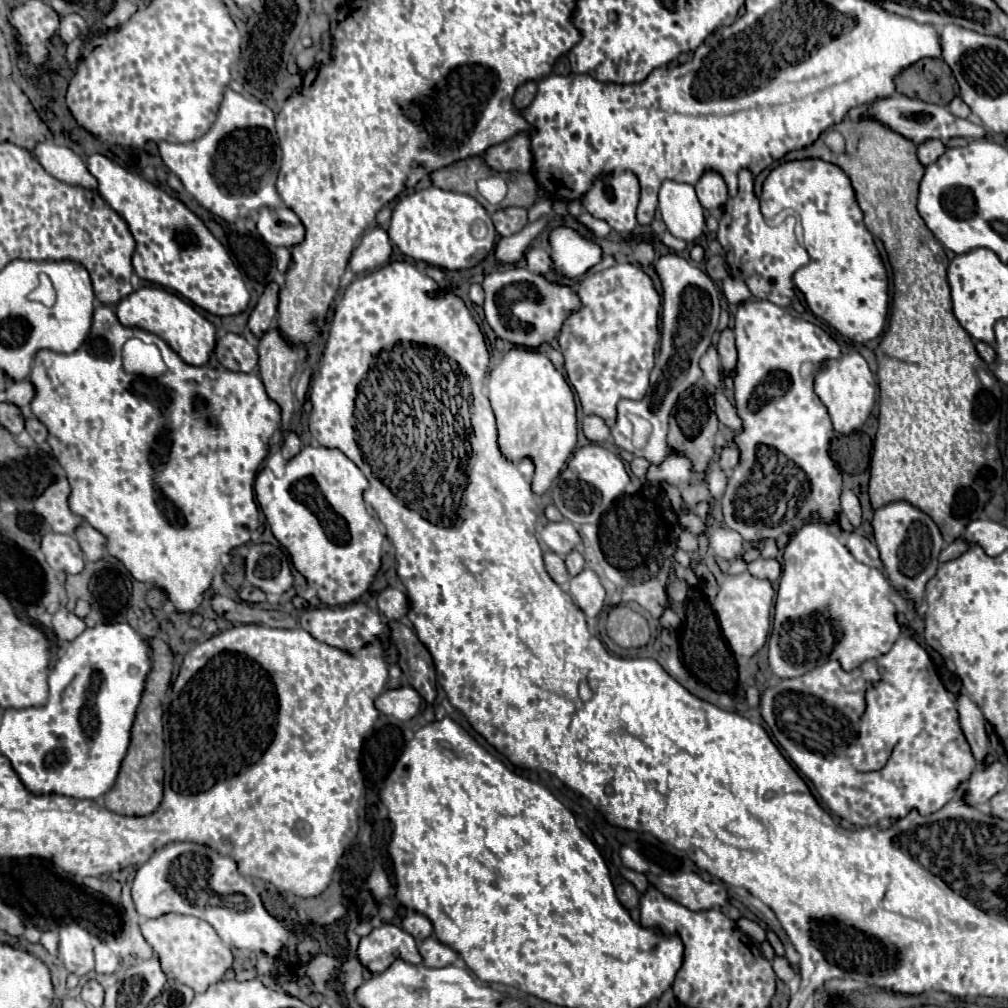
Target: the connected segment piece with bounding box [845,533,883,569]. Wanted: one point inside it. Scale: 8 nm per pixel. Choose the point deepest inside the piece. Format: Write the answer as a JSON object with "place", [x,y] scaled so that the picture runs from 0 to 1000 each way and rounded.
{"place":[855,545]}

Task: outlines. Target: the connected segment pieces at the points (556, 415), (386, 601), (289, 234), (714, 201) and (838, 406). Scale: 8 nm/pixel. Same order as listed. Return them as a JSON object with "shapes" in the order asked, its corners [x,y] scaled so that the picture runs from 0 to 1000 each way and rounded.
{"shapes":[[[[511,344],[487,368],[483,386],[493,418],[493,441],[497,449],[509,459],[525,453],[531,459],[527,487],[539,491],[557,469],[572,439],[572,414],[566,384],[539,350]]],[[[384,582],[376,588],[374,592],[374,600],[376,600],[376,606],[384,612],[384,614],[398,614],[404,610],[406,606],[406,596],[404,596],[404,590],[396,584],[390,584],[390,582]]],[[[261,205],[257,209],[255,229],[271,245],[287,247],[303,237],[303,225],[299,225],[299,217],[295,217],[287,205]]],[[[707,170],[699,172],[691,180],[689,189],[691,189],[691,195],[693,195],[697,207],[703,207],[703,209],[717,205],[721,195],[723,195],[721,193],[721,184],[719,184],[717,176],[713,172],[707,172]]],[[[840,350],[834,356],[820,358],[820,364],[814,364],[811,368],[809,390],[822,406],[822,412],[830,430],[836,430],[836,432],[846,430],[860,418],[868,402],[868,392],[870,392],[868,380],[870,380],[868,372],[864,370],[860,358],[852,350]]]]}

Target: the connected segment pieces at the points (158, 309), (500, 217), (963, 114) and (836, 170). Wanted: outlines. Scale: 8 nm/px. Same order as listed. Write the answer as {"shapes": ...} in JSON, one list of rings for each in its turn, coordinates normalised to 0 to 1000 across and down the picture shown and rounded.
{"shapes":[[[[140,285],[116,301],[116,316],[124,324],[144,326],[162,334],[170,346],[188,362],[203,362],[213,344],[213,324],[186,299],[162,285]]],[[[503,205],[503,207],[495,207],[487,213],[491,229],[497,235],[509,233],[513,229],[517,229],[525,219],[523,219],[523,209],[519,205]]],[[[947,96],[947,98],[941,102],[941,110],[943,110],[945,114],[953,116],[953,118],[959,118],[961,112],[963,112],[963,108],[957,104],[957,100],[955,100],[953,96]]],[[[816,158],[779,160],[761,174],[753,199],[759,217],[767,217],[775,207],[787,207],[795,215],[805,259],[789,269],[787,281],[799,293],[803,307],[848,340],[868,336],[880,318],[882,277],[834,166]]]]}

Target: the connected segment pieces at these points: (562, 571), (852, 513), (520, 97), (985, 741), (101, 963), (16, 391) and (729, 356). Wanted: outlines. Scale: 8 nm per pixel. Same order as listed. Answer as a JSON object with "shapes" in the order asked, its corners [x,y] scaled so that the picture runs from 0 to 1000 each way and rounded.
{"shapes":[[[[543,547],[543,549],[539,551],[539,555],[541,555],[541,563],[543,563],[545,572],[547,572],[553,580],[564,576],[564,568],[563,568],[563,564],[561,564],[561,557],[559,557],[559,553],[551,551],[549,547]]],[[[836,485],[834,505],[836,505],[836,509],[840,511],[840,515],[846,523],[854,521],[854,501],[852,501],[852,495],[848,493],[848,489],[844,485]]],[[[531,80],[519,82],[519,84],[511,90],[511,94],[509,94],[509,104],[511,104],[513,108],[521,108],[521,106],[531,98],[531,92],[533,92],[533,82],[531,82]]],[[[957,688],[949,689],[949,699],[951,699],[949,703],[951,703],[953,723],[963,739],[963,745],[965,745],[971,761],[975,761],[975,753],[981,747],[981,731],[979,731],[975,707]]],[[[98,936],[94,939],[94,963],[96,965],[112,965],[116,961],[116,957],[118,957],[118,953],[108,943],[108,939],[104,936]]],[[[25,376],[25,378],[13,378],[7,384],[7,398],[13,400],[13,402],[17,402],[19,406],[29,404],[33,392],[35,392],[35,388],[33,388],[33,382],[29,380],[29,376]]],[[[721,324],[715,328],[713,340],[711,340],[711,348],[715,354],[715,362],[719,368],[727,368],[729,360],[731,360],[731,346],[729,346],[729,334],[727,328]]]]}

